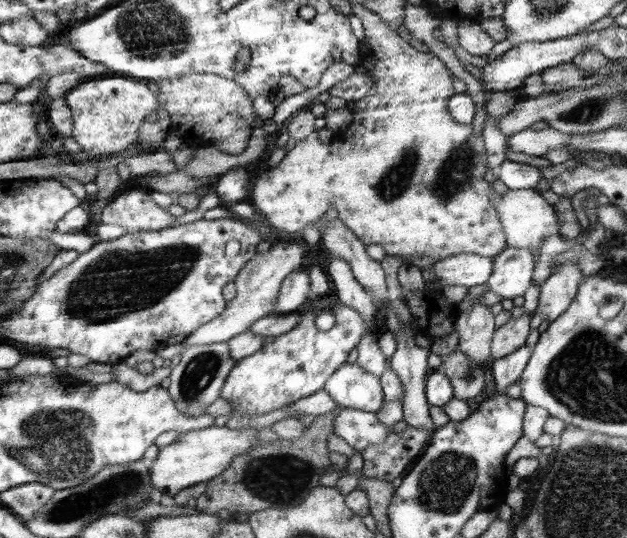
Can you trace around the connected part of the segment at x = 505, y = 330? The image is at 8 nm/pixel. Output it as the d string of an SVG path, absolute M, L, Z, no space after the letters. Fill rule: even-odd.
M526 313L521 318L511 318L507 323L495 329L490 344L492 360L509 356L526 344L527 337L531 332L529 322L532 317L531 314Z

